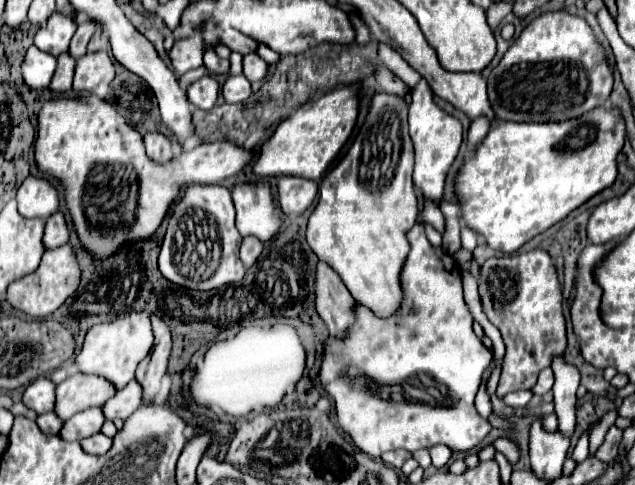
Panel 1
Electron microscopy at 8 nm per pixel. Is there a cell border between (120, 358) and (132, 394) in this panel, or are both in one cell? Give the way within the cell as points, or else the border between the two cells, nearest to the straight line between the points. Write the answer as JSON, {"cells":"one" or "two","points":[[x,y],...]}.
{"cells":"two","points":[[117,391],[121,390],[122,388],[125,388],[128,382],[131,382],[133,379],[135,379]]}

